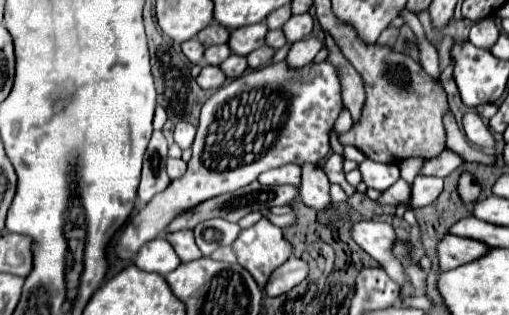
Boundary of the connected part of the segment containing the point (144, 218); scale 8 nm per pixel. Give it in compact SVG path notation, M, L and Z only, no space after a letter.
M282 61L244 73L232 83L220 87L202 105L200 125L186 173L180 179L174 179L144 209L130 217L118 237L118 257L132 259L140 247L156 239L176 215L198 207L204 199L246 187L256 181L260 173L286 163L318 163L330 151L328 131L340 109L342 87L336 69L328 61L296 71L288 71Z

